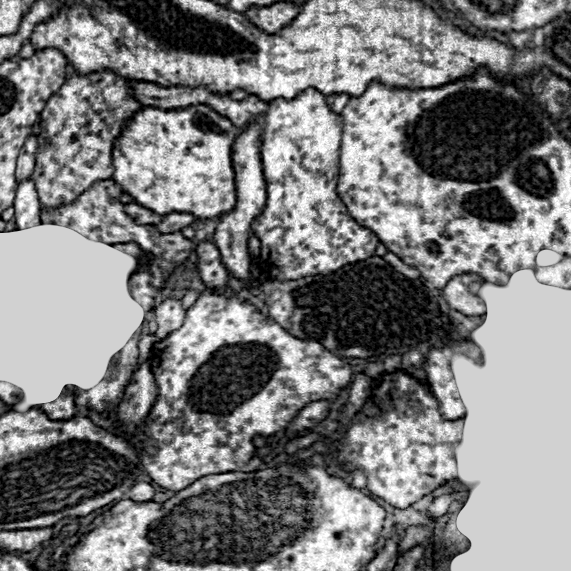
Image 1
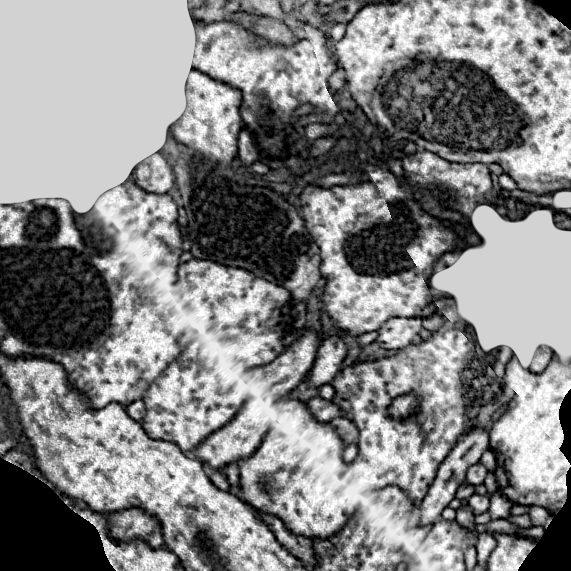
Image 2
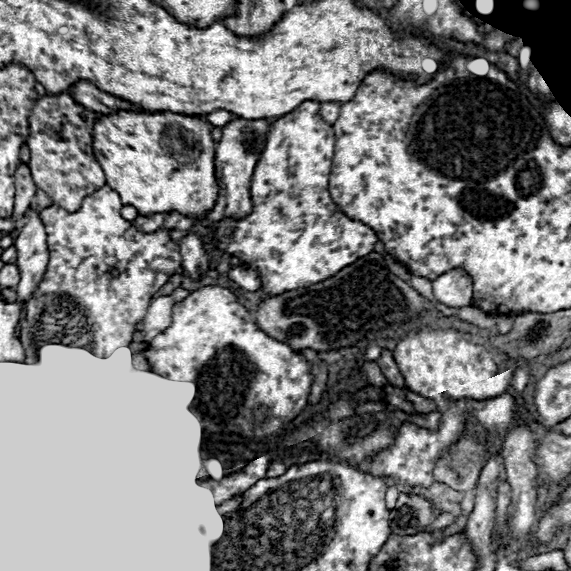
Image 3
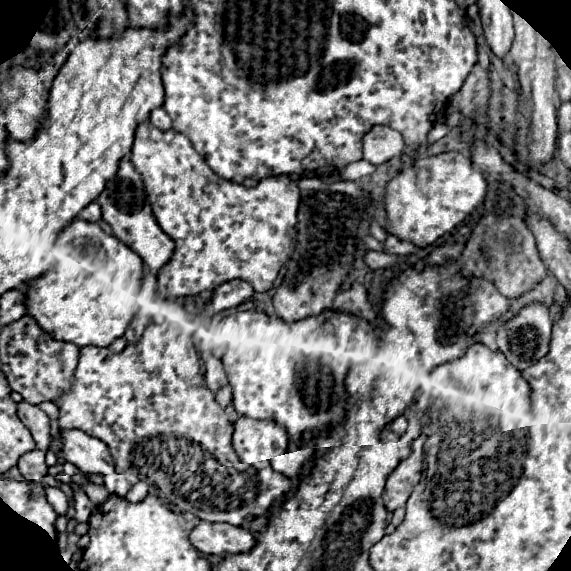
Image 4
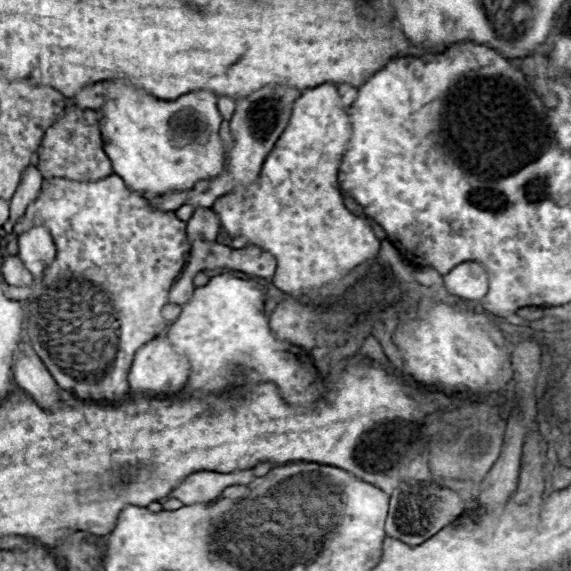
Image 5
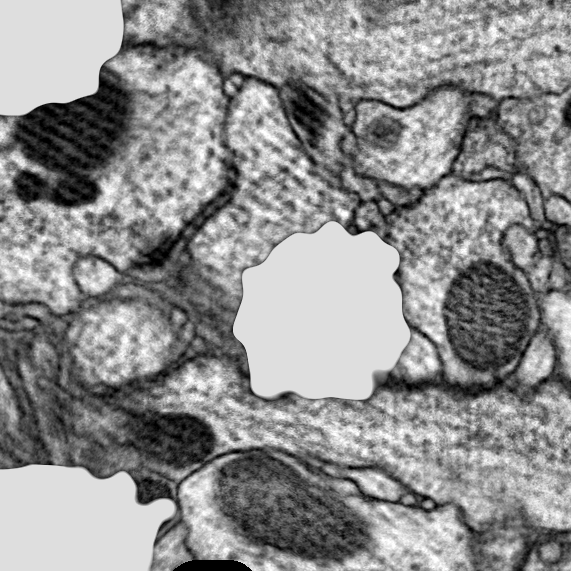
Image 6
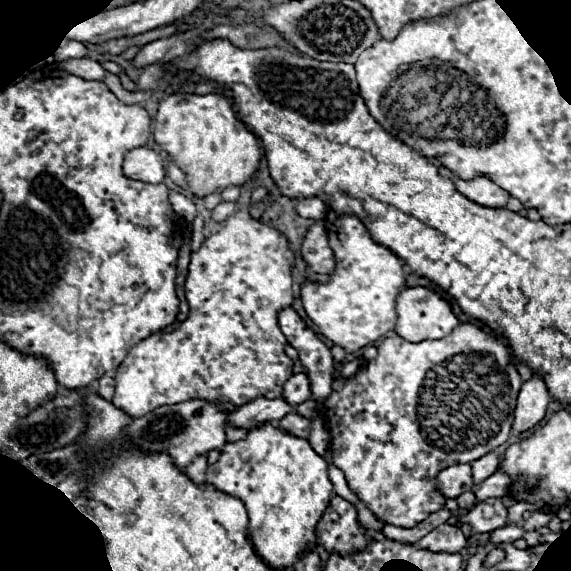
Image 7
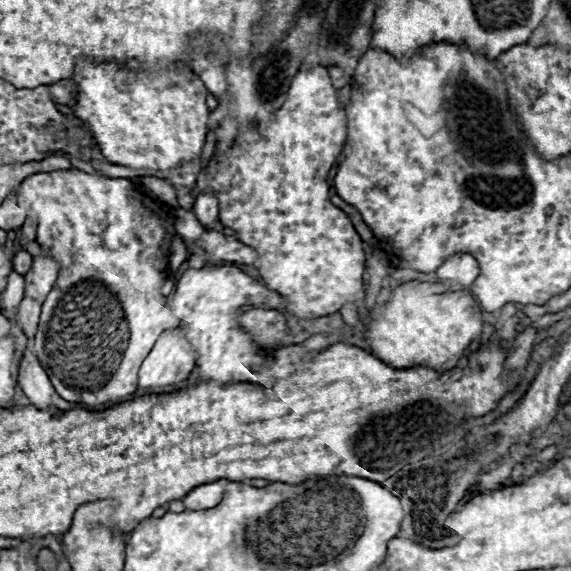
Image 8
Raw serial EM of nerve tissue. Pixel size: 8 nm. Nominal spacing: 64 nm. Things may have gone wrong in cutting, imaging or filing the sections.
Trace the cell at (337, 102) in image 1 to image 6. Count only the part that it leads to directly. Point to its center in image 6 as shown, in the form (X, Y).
(232, 82)

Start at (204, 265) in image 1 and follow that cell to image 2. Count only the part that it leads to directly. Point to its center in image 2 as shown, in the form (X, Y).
(326, 365)

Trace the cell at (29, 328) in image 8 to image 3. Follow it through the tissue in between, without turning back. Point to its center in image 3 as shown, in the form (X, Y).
(8, 277)

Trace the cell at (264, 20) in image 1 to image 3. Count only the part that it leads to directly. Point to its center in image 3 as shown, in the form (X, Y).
(259, 12)

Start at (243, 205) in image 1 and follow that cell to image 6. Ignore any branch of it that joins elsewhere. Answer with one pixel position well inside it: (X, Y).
(316, 119)

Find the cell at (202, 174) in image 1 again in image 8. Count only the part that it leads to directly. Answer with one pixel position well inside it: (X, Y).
(141, 123)

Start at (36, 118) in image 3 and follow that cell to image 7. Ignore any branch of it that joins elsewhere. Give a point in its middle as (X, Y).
(338, 531)

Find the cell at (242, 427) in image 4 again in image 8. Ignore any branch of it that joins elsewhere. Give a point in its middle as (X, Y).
(170, 361)

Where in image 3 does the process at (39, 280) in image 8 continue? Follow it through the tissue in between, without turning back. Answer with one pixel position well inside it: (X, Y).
(33, 254)

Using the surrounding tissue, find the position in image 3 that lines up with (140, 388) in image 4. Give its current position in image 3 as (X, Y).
(113, 255)

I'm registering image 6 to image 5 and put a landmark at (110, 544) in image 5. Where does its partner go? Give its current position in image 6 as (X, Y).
(472, 541)

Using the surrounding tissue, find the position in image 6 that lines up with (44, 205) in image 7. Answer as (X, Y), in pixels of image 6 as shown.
(46, 173)

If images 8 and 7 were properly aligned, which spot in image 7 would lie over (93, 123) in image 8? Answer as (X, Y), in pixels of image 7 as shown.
(313, 524)

